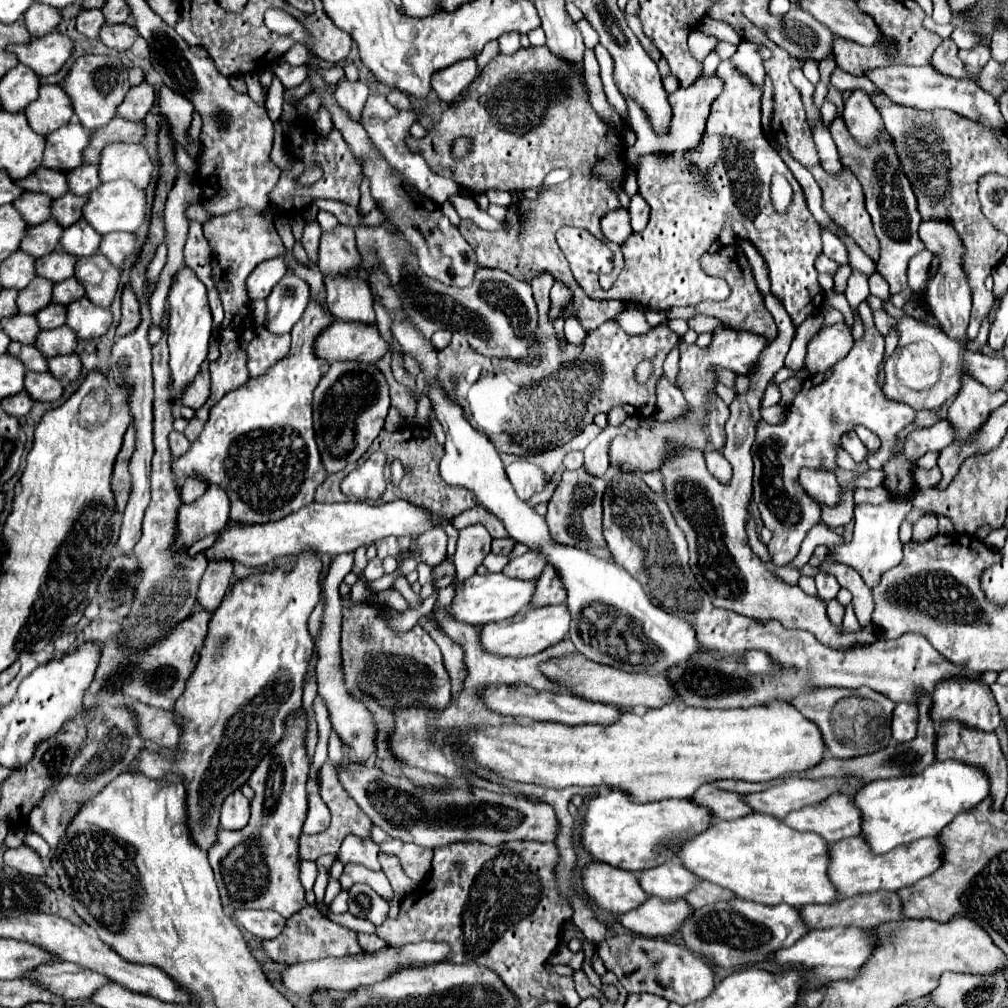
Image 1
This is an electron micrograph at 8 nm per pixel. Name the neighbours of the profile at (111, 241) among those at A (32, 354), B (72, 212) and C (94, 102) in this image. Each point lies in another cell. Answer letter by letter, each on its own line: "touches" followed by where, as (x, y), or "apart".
A: apart
B: apart
C: apart

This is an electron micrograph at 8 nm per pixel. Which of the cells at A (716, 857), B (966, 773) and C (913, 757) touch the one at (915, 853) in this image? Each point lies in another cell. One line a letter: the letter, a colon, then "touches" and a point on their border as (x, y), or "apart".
A: touches (829, 875)
B: touches (895, 847)
C: apart

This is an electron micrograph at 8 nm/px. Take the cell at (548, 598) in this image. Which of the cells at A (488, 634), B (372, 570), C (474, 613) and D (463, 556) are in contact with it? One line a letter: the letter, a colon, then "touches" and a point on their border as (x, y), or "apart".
A: touches (547, 604)
B: apart
C: touches (534, 592)
D: apart

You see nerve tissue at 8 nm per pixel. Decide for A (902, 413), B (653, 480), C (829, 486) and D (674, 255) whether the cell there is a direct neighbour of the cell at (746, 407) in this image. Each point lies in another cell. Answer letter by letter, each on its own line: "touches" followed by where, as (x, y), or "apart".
A: touches (752, 460)
B: touches (663, 482)
C: apart
D: touches (784, 307)

